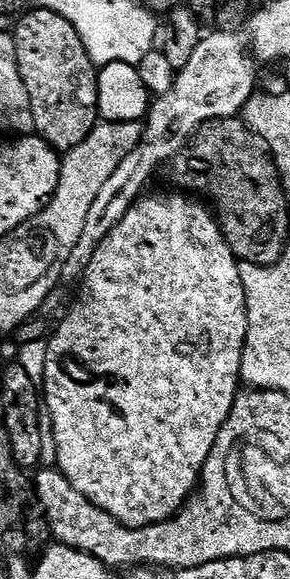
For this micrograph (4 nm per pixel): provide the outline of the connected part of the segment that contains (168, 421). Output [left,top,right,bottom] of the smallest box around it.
[43,194,247,528]

